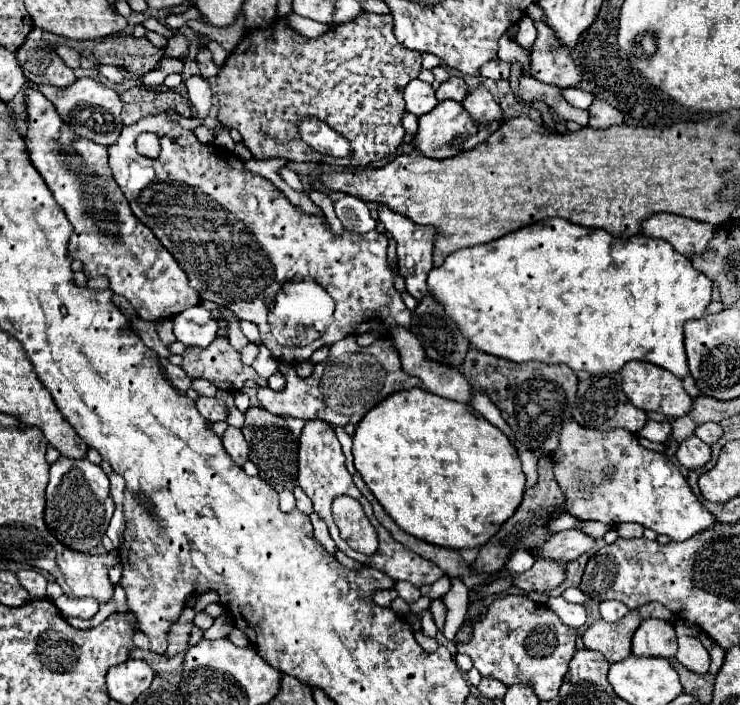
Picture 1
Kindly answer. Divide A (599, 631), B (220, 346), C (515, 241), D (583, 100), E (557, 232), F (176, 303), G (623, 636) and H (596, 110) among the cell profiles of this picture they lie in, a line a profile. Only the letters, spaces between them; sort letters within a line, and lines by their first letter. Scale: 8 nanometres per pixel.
A G
B
C E
D
F
H

